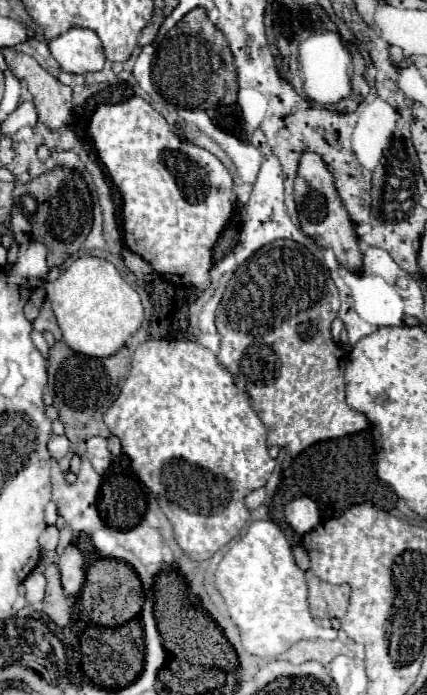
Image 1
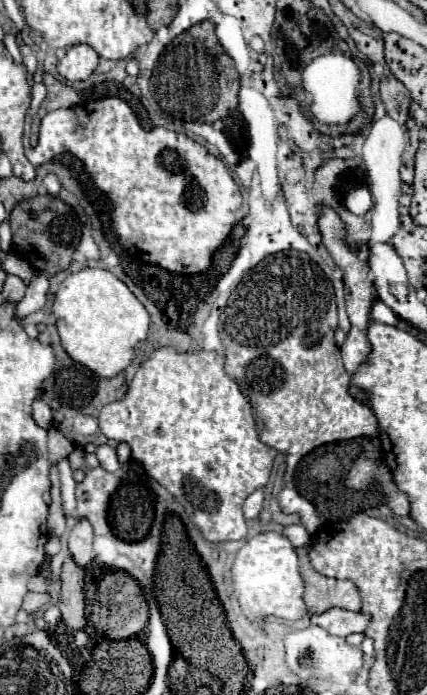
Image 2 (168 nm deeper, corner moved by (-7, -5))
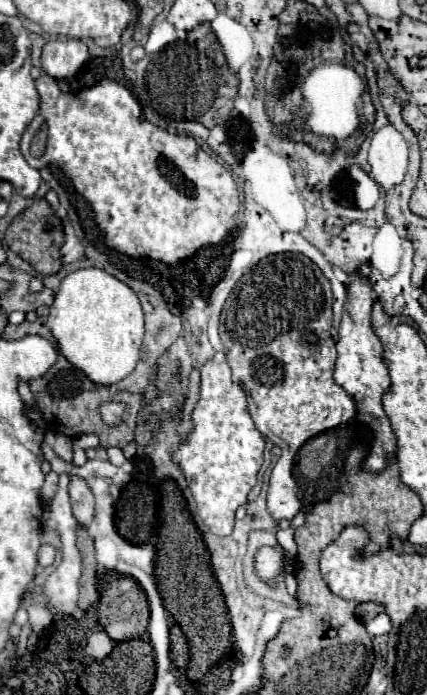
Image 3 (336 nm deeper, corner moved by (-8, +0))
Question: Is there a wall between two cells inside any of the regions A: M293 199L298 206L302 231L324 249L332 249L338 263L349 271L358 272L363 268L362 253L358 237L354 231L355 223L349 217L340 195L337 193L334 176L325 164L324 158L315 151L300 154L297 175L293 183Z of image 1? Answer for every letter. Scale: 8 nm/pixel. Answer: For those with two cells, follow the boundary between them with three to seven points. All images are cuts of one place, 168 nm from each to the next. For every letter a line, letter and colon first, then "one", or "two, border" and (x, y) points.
A: one

